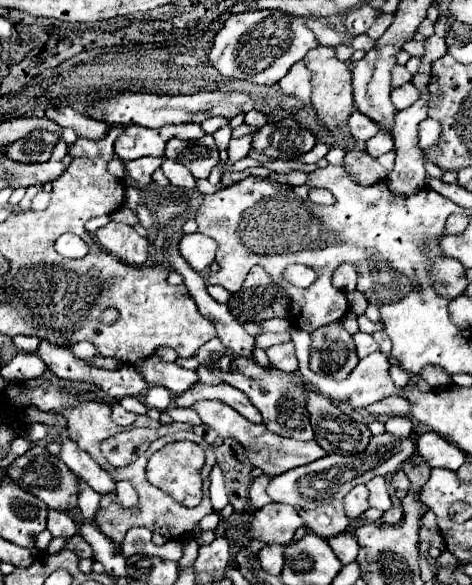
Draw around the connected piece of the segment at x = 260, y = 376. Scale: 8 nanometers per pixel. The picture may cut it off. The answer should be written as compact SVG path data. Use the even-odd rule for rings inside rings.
M218 339L208 341L190 359L178 357L176 365L184 367L184 369L192 369L192 371L198 365L206 365L224 383L228 383L228 385L240 389L242 393L246 393L250 403L262 413L264 425L272 433L282 435L282 437L292 437L292 439L298 439L298 441L314 439L310 419L308 419L308 411L306 411L306 389L304 389L304 383L300 381L300 377L296 373L284 373L284 371L278 371L274 367L262 367L250 357L240 357L238 353L232 353L232 349L224 347Z

